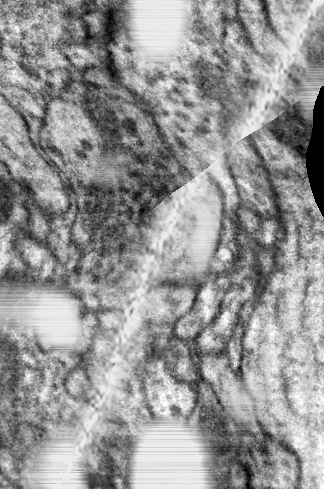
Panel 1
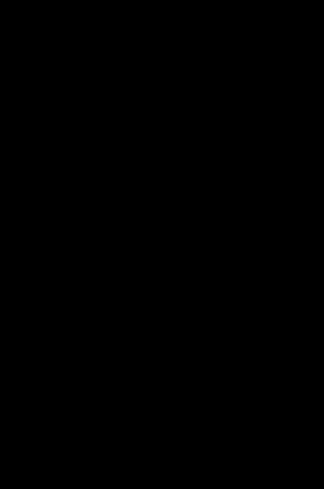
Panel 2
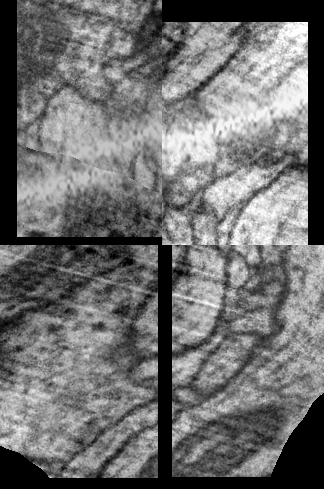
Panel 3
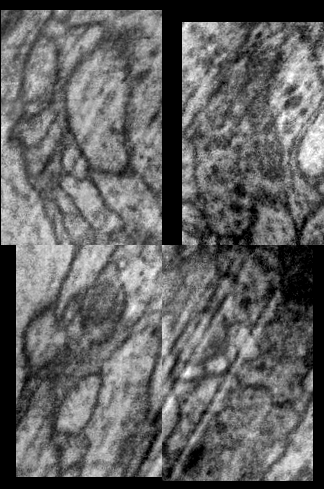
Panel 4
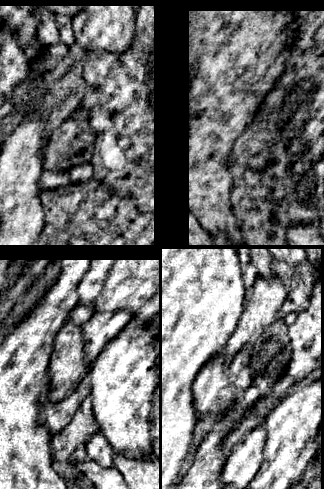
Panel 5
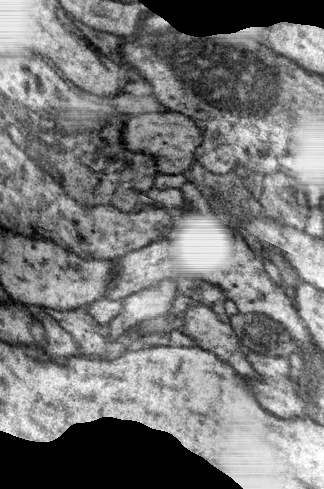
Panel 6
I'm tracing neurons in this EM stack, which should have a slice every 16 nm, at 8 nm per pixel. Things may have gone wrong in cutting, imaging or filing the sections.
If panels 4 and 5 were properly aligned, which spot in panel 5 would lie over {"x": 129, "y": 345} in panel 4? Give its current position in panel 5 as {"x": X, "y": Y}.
{"x": 296, "y": 400}

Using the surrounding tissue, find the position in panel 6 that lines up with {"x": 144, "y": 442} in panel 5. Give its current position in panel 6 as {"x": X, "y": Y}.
{"x": 104, "y": 266}

